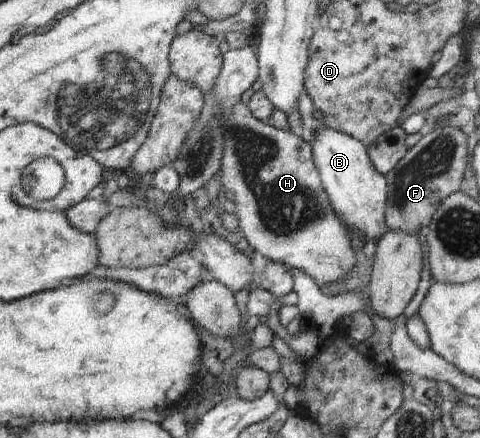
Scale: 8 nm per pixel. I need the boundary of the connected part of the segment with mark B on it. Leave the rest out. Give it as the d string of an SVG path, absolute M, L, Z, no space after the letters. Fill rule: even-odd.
M329 126L315 134L314 140L308 142L308 145L311 146L313 162L334 214L349 228L353 228L363 238L363 242L379 241L387 230L384 218L387 182L384 176L373 168L367 148L355 138Z

